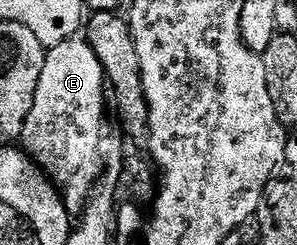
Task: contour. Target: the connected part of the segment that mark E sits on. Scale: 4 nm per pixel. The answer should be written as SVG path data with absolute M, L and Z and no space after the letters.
M75 37L47 50L44 73L40 73L40 85L36 85L36 97L32 109L28 109L28 121L24 121L20 147L35 163L44 165L46 178L57 187L67 211L74 217L85 212L90 192L98 186L104 174L103 168L98 168L98 162L102 159L102 134L106 131L106 103L108 107L106 74L100 65L100 57L92 53L85 38Z

